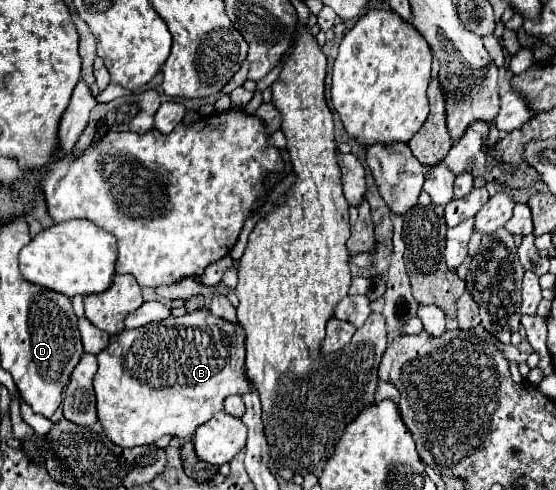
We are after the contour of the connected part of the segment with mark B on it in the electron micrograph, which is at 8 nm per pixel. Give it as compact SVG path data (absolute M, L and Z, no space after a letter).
M209 309L193 311L183 317L171 315L163 321L139 329L123 329L121 333L111 335L109 347L97 355L99 371L93 381L97 395L97 417L103 431L111 441L115 441L115 445L121 447L151 445L163 435L191 437L199 425L223 411L225 397L243 395L249 391L249 379L243 371L243 343L243 329L215 317Z

